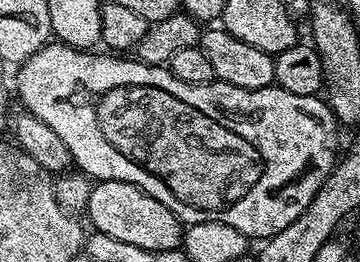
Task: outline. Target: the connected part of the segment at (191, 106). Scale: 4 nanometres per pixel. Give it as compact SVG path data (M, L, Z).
M49 42L38 49L29 60L19 65L16 76L16 92L20 100L25 104L27 113L46 122L62 142L66 142L66 150L70 150L73 165L79 171L91 176L93 181L117 180L118 182L130 182L138 186L150 198L158 198L162 206L166 206L185 225L201 224L202 222L222 222L226 226L234 226L242 235L252 242L263 242L274 234L286 230L310 202L314 202L314 194L322 190L322 182L331 174L332 167L338 159L336 152L336 128L338 121L332 109L319 95L303 96L302 94L290 94L290 90L282 90L278 87L263 88L262 90L246 90L242 86L230 86L221 80L213 80L210 84L191 84L174 78L167 67L159 64L143 64L135 58L121 58L116 54L104 54L99 56L96 50L81 50L71 48L68 44Z

